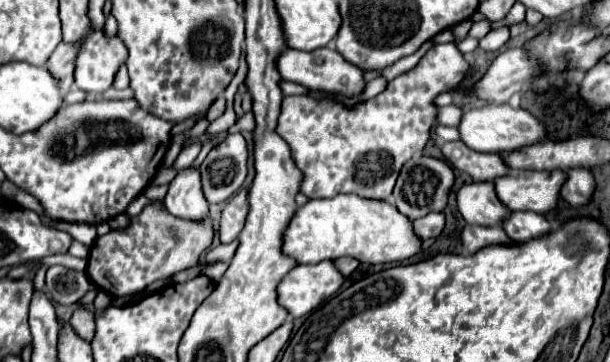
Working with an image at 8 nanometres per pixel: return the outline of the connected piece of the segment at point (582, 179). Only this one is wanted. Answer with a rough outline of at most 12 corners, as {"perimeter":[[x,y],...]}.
{"perimeter":[[569,169],[561,197],[585,205],[593,193],[587,169]]}

